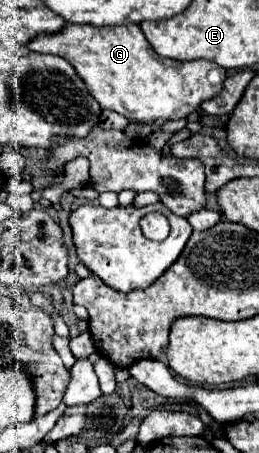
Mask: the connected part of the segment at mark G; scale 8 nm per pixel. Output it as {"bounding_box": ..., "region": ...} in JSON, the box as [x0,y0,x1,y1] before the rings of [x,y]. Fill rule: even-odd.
{"bounding_box":[29,25,227,123],"region":[[[69,25],[59,33],[35,37],[29,49],[67,59],[103,109],[125,115],[133,123],[187,119],[193,111],[201,111],[203,101],[217,97],[227,79],[227,71],[213,61],[173,61],[155,55],[139,25]]]}

